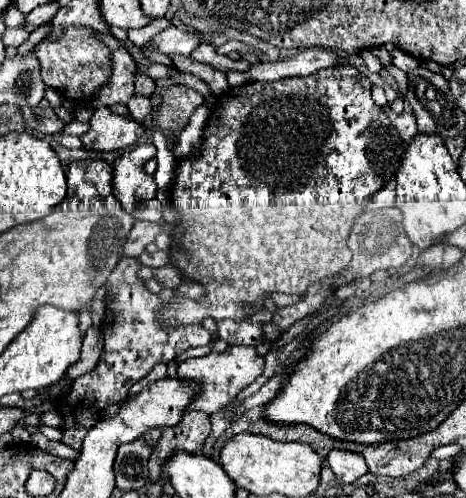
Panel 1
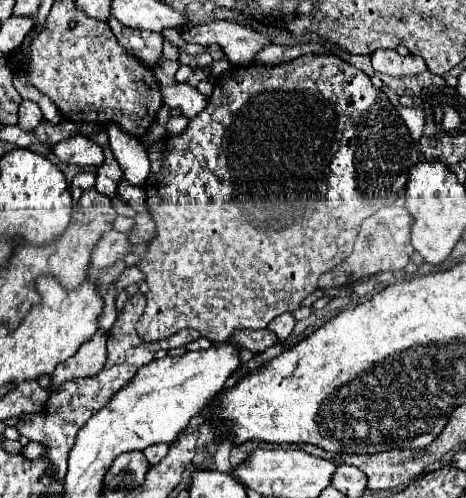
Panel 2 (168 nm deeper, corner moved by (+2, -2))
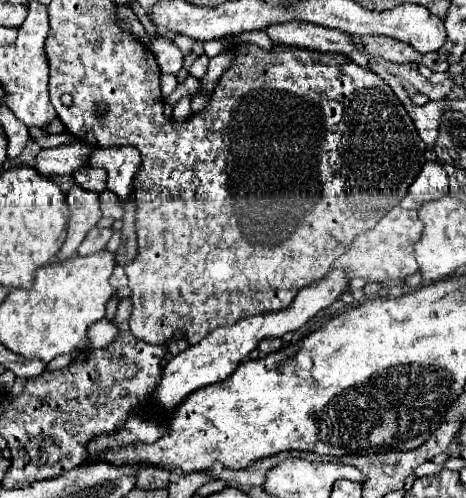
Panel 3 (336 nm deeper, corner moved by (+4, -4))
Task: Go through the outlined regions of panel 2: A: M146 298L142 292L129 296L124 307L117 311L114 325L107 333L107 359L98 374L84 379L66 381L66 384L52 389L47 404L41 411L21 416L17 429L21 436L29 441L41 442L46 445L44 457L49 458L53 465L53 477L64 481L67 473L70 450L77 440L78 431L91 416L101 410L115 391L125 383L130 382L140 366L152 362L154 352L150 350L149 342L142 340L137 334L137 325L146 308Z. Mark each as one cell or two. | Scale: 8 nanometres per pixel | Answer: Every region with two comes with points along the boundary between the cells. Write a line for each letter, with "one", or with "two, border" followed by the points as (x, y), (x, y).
A: one

